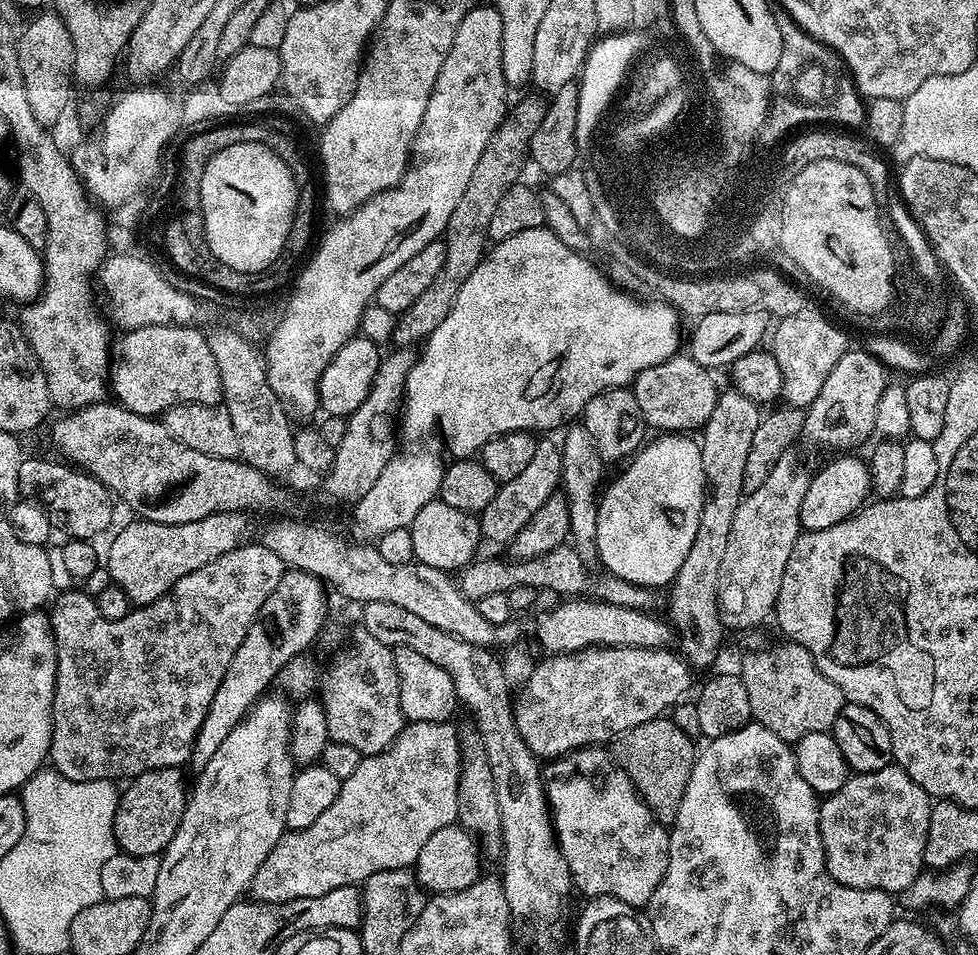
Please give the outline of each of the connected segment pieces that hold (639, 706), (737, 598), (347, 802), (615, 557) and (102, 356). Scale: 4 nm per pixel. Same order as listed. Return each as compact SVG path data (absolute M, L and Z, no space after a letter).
M583 648L544 659L548 660L535 665L529 681L514 696L516 729L537 758L559 758L579 748L604 746L627 728L661 719L689 695L694 675L692 665L668 648Z
M795 451L782 454L782 458L778 458L778 462L774 462L774 466L766 474L766 482L762 482L762 486L758 486L758 490L747 493L740 501L738 514L734 514L734 526L730 526L730 538L726 542L726 554L722 554L722 570L720 571L720 621L724 623L725 629L752 628L748 630L756 630L756 627L767 616L769 619L773 615L778 602L778 590L782 590L782 574L786 574L786 562L790 558L790 550L794 550L794 542L800 537L802 531L800 526L800 507L804 497L805 481L803 479L800 480L800 460L796 455Z
M408 722L400 731L398 738L384 752L373 756L366 756L358 762L358 770L350 774L350 778L340 781L340 793L334 802L330 802L330 810L318 817L314 826L285 831L278 846L266 854L266 862L258 866L258 874L254 874L250 885L250 896L253 901L262 904L281 904L298 898L318 898L322 894L330 894L330 890L338 890L342 886L360 886L370 878L370 874L378 874L378 870L398 870L399 868L412 868L416 863L422 846L430 839L430 834L442 830L442 826L457 823L458 814L458 778L460 777L460 732L455 728L455 723L445 722Z
M662 434L651 442L645 443L635 456L627 461L624 473L613 482L612 485L603 489L599 497L596 509L598 510L598 530L596 531L596 555L599 563L604 563L609 573L618 578L622 578L631 584L641 584L647 588L659 589L660 584L671 585L673 578L678 574L682 566L682 561L690 551L690 546L694 543L694 534L698 534L698 522L702 518L702 506L704 505L704 471L702 470L702 454L700 445L695 439L686 434Z
M82 277L73 280L45 279L44 291L38 302L28 302L18 317L21 332L28 339L28 345L34 350L42 370L46 374L46 386L50 390L53 405L60 410L86 408L91 404L99 404L110 392L110 348L108 352L109 325L96 317L92 309L92 292Z

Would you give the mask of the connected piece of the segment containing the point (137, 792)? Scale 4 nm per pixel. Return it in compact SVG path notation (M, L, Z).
M155 768L143 772L127 785L128 789L120 792L120 804L114 814L114 838L116 847L127 856L160 856L164 847L174 838L178 822L182 822L184 807L188 805L189 785L184 785L183 771L180 768Z

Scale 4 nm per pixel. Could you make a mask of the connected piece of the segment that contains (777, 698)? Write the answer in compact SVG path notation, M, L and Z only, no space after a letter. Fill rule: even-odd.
M783 643L777 648L764 646L749 651L740 664L738 675L750 698L752 720L789 742L800 740L806 734L831 732L846 703L842 690L822 674L801 644Z

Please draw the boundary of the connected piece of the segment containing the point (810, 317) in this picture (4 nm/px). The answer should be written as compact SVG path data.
M797 310L790 316L779 317L777 326L770 336L770 351L778 362L778 370L782 370L783 403L789 408L807 409L809 404L818 398L818 390L826 383L826 377L834 366L838 366L838 358L850 350L848 336L836 324L831 324L824 316L816 312Z

